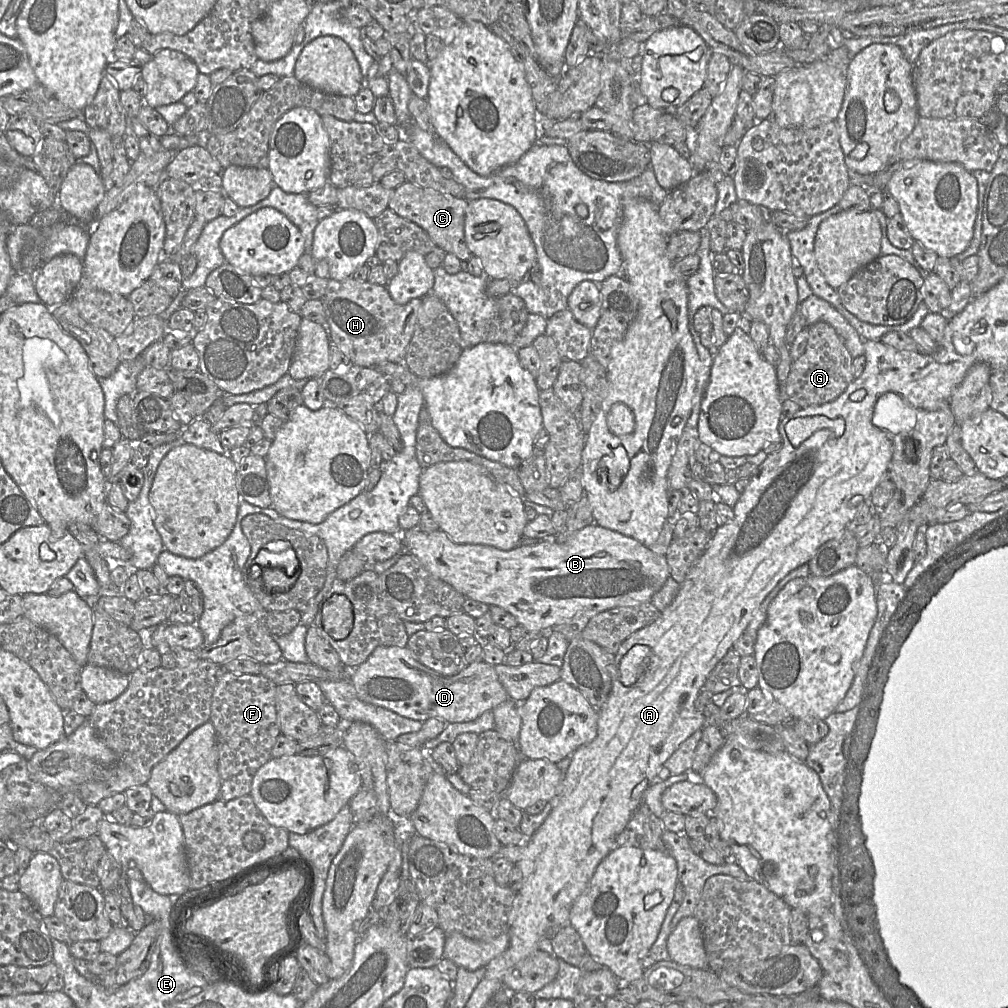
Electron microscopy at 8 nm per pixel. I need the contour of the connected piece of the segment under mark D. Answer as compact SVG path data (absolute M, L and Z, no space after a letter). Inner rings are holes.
M379 646L375 648L364 663L351 669L351 673L346 679L351 681L361 701L384 707L401 716L421 722L430 718L438 718L449 724L473 721L485 711L493 710L497 705L510 699L498 679L494 666L480 661L467 665L454 676L445 677L417 661L407 646Z

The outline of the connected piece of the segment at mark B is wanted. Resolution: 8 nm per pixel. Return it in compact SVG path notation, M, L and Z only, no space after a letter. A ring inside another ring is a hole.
M595 523L577 531L563 543L541 542L500 550L481 544L457 544L441 530L423 532L418 528L399 535L402 548L415 556L435 577L452 586L466 598L495 605L511 613L528 632L548 631L552 626L619 606L650 602L670 576L666 557L655 554L634 538Z

